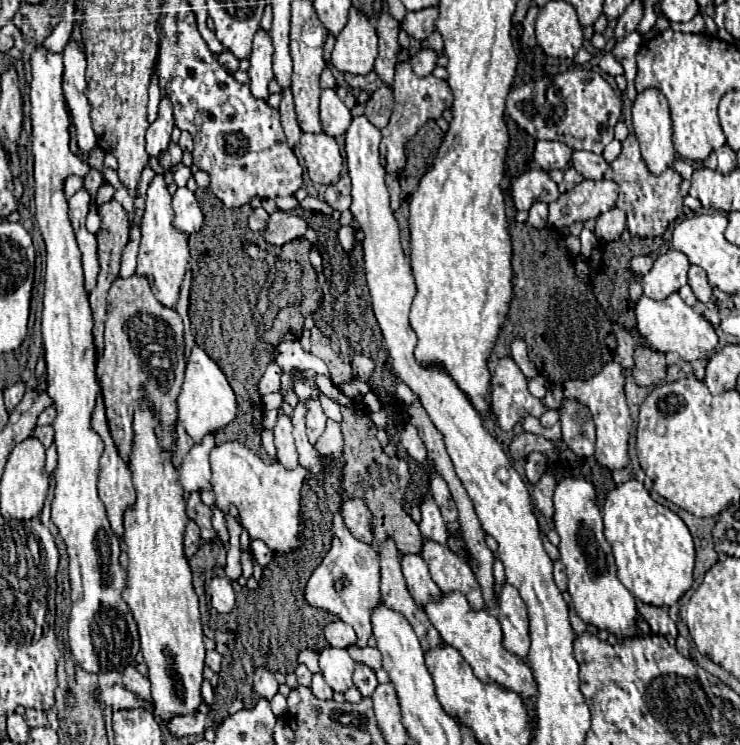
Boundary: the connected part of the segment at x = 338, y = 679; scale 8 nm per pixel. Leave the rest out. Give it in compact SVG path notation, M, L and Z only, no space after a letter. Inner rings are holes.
M327 647L325 651L319 653L319 667L321 667L321 675L325 677L327 685L333 691L345 693L353 681L353 665L355 661L349 657L347 649L335 649L335 647Z

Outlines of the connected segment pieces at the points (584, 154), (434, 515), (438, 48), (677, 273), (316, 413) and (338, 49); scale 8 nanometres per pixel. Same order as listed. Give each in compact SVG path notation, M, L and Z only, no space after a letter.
M573 151L571 163L585 179L601 179L605 169L609 167L603 155L595 155L591 151Z
M425 495L423 501L421 501L421 513L423 513L423 519L419 523L419 529L423 533L425 539L433 539L441 545L447 545L447 525L443 521L443 515L439 511L439 507L435 505L435 499L431 495Z
M434 31L431 36L421 42L421 48L430 48L435 50L436 52L442 52L443 40L440 33L438 31Z
M669 249L651 267L651 271L641 279L643 293L651 299L665 299L679 291L687 283L689 261L681 251Z
M319 395L309 397L307 399L307 437L311 443L315 443L321 437L325 423L327 423L327 415L321 409Z
M357 9L349 11L345 29L337 35L335 49L331 55L333 67L343 73L367 75L373 71L377 57L377 33L369 19Z

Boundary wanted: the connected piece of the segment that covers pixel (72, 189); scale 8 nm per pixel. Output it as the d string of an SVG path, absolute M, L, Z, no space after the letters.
M75 175L68 177L65 181L64 192L67 197L74 195L84 187L84 179Z

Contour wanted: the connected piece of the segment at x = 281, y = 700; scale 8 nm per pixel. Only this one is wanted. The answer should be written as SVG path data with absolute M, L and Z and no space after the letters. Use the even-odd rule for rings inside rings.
M277 693L273 699L271 699L271 709L275 713L275 717L282 718L285 717L287 713L287 701L281 693Z

